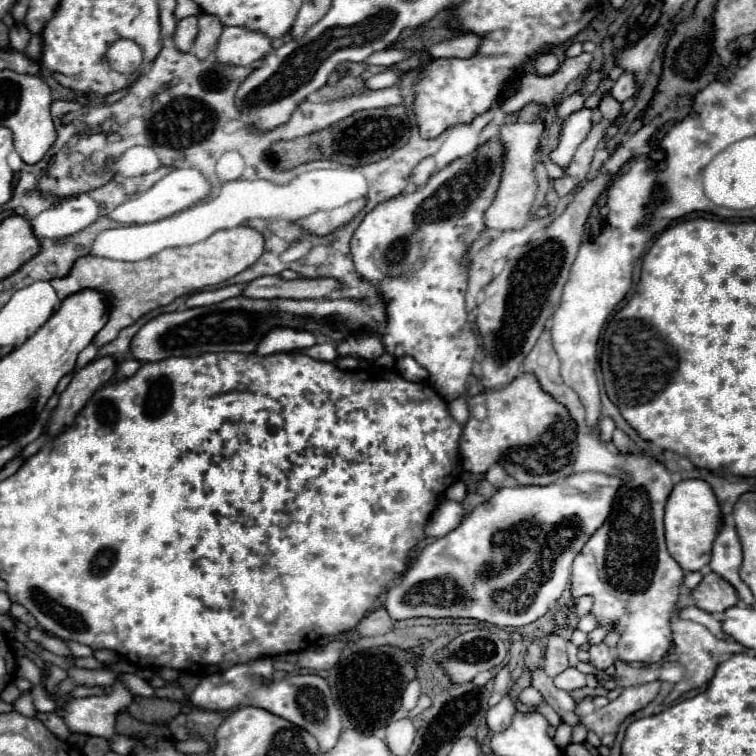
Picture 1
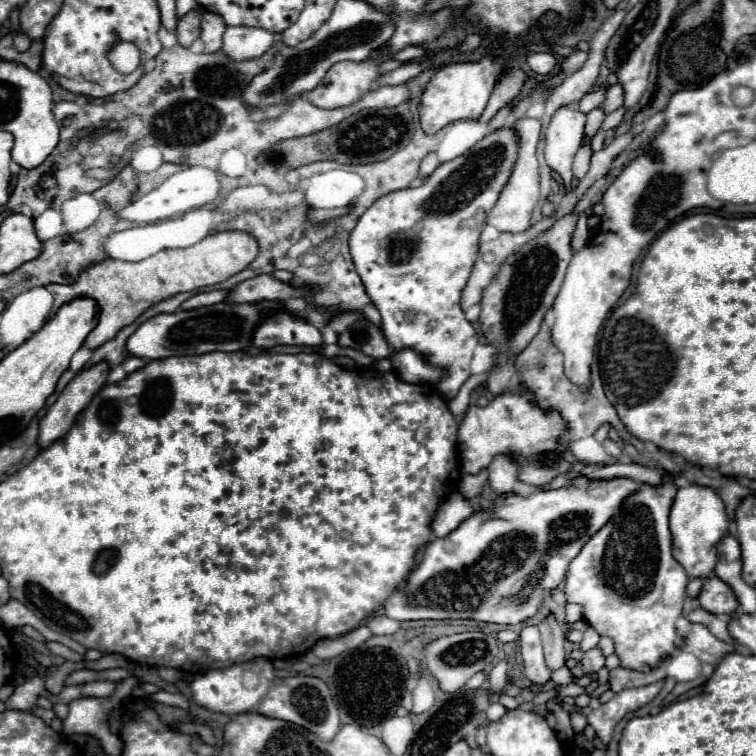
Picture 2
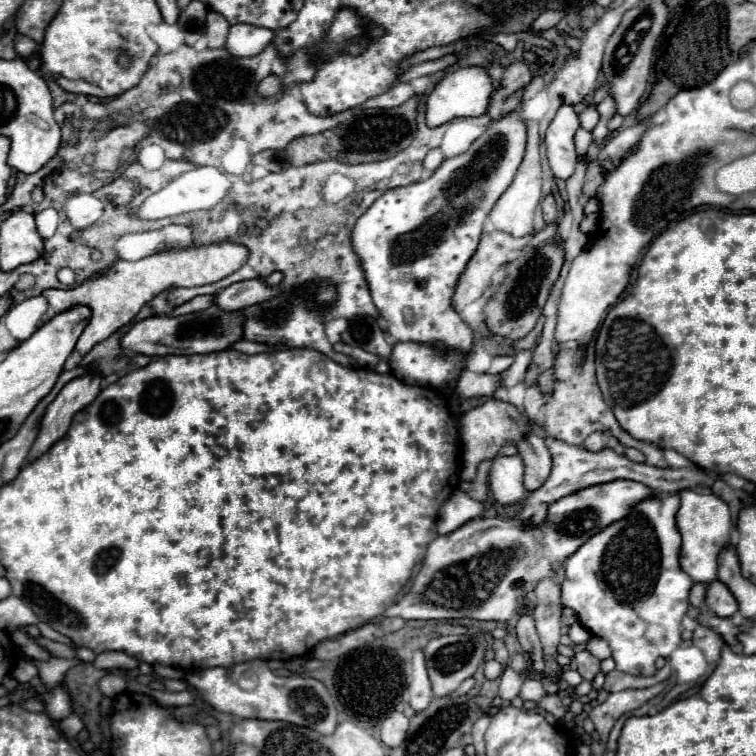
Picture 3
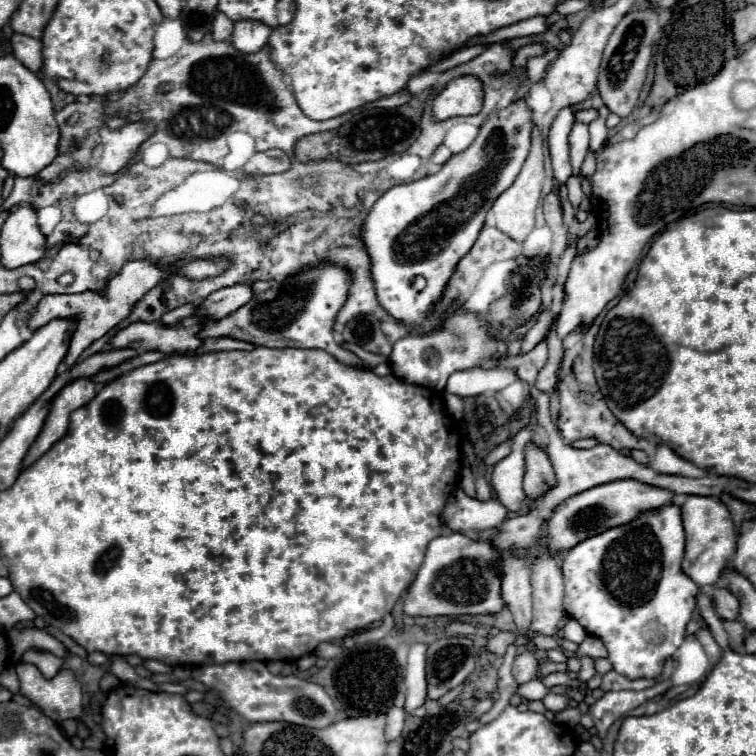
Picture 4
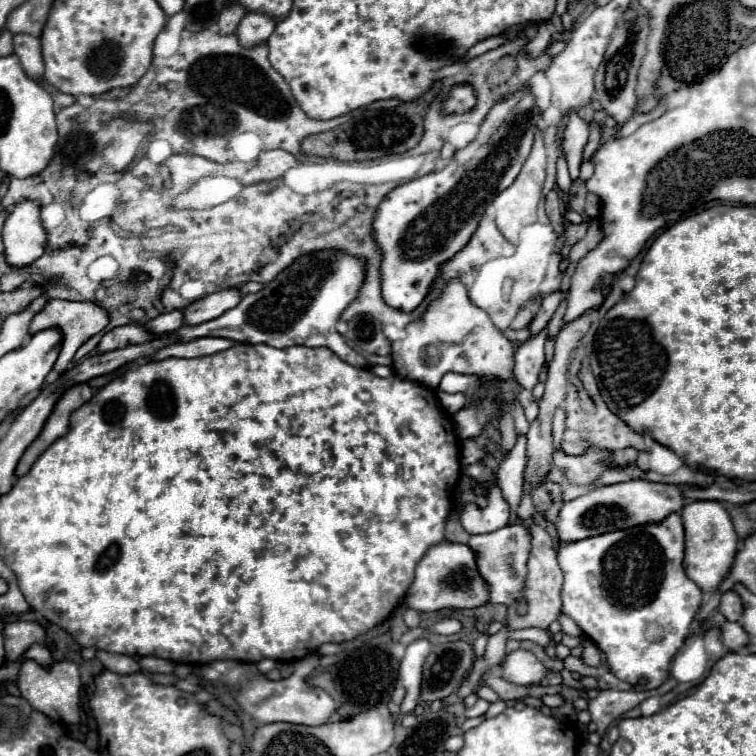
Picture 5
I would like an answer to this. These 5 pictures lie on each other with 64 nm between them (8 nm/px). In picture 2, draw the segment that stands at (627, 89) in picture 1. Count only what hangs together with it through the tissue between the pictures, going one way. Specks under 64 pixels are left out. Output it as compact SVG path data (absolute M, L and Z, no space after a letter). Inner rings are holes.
M614 84L614 86L610 86L608 88L608 94L606 94L606 100L604 100L604 104L600 106L606 114L608 112L612 112L612 110L616 110L616 108L620 108L620 104L624 102L624 88L622 88L622 84Z

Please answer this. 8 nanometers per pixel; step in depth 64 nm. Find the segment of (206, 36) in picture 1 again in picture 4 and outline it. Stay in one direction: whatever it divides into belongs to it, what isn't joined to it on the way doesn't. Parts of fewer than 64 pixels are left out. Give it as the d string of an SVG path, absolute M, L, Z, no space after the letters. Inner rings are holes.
M216 12L214 20L212 20L212 32L210 32L212 40L216 40L216 42L230 40L232 28L234 28L234 22L228 20L228 16L224 16L222 12Z

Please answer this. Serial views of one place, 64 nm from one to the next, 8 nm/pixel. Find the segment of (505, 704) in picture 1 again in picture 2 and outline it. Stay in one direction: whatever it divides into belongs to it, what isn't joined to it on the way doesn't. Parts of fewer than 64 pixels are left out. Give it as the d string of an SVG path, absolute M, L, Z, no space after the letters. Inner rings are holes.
M494 702L494 704L490 704L490 708L486 710L486 716L488 716L488 720L490 722L498 722L498 720L502 720L504 718L504 714L508 712L508 708L504 706L504 704L500 704L500 702Z

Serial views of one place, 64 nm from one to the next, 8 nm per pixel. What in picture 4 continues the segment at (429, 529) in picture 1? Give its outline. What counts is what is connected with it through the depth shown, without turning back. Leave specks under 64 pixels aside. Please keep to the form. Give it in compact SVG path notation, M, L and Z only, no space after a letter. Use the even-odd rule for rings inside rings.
M454 494L450 496L442 518L444 526L454 532L484 532L490 528L496 528L504 518L508 510L498 502L480 502L476 498L470 498L468 494Z

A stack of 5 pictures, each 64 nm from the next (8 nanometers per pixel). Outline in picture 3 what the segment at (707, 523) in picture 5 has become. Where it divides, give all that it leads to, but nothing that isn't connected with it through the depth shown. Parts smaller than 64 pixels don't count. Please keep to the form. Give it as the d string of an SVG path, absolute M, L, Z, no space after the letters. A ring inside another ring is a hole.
M682 490L680 492L680 508L676 512L676 526L682 536L680 548L680 566L694 582L712 582L716 580L716 558L720 548L730 542L730 512L722 498L712 492L696 492Z

